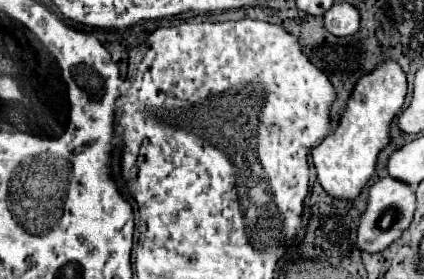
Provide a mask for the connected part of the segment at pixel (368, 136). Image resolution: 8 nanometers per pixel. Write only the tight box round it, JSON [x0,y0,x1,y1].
[312,61,406,201]

